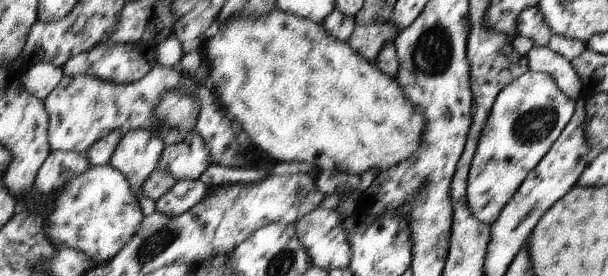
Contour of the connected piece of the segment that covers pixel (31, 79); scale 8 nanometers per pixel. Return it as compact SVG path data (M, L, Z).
M41 61L30 65L20 74L22 85L38 99L44 98L58 85L63 78L62 67L55 66L53 63Z

